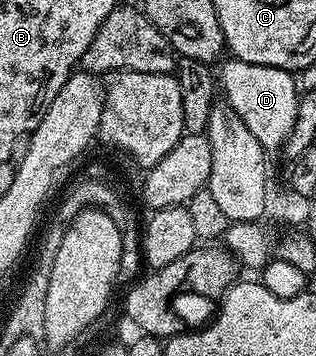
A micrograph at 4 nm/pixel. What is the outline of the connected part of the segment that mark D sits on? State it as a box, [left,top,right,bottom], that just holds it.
[218,57,300,152]

